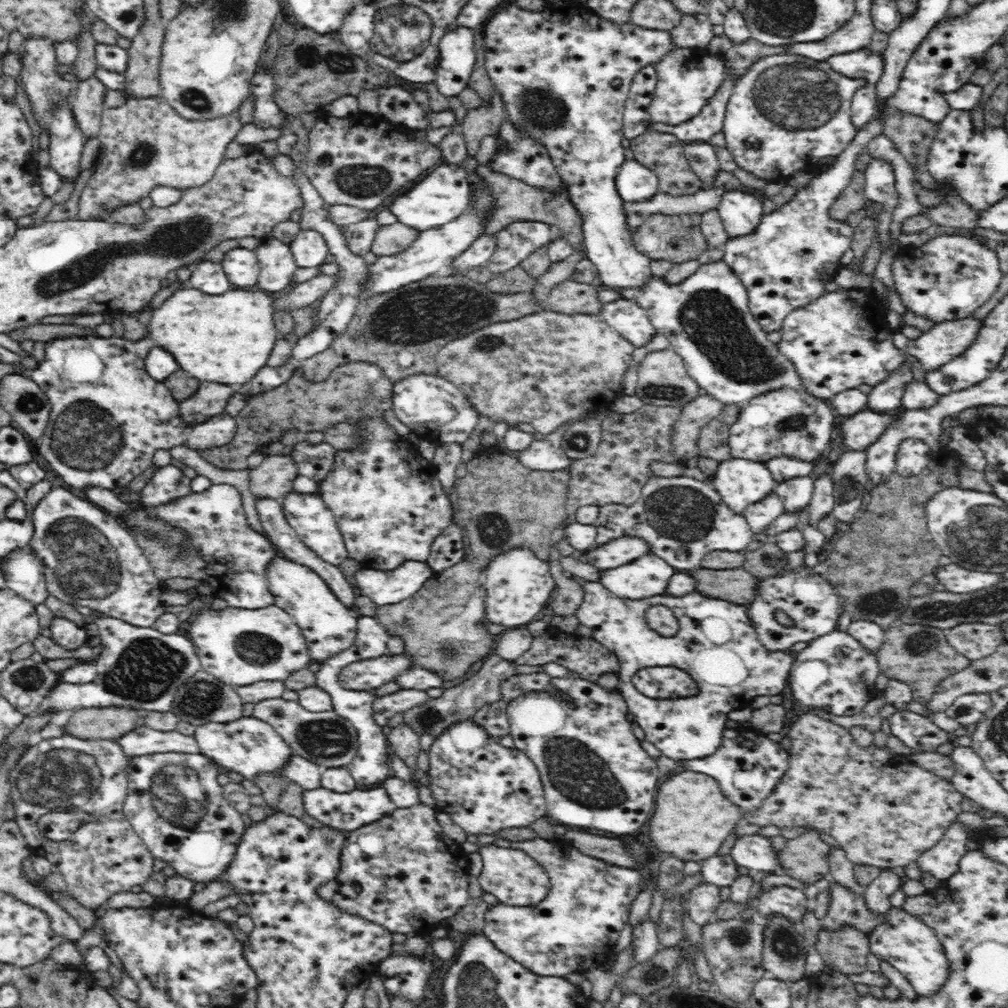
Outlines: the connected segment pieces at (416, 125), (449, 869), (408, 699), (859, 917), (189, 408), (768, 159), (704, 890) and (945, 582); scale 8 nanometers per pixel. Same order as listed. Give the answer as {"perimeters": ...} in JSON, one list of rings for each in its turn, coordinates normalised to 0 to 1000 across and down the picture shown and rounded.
{"perimeters":[[[[381,85],[374,88],[376,114],[392,124],[401,124],[405,128],[416,129],[427,125],[429,111],[421,113],[411,100],[408,90],[398,85]]],[[[411,799],[394,802],[373,815],[346,825],[339,843],[339,856],[331,875],[315,881],[317,889],[329,893],[341,905],[380,918],[387,925],[409,928],[409,923],[425,926],[433,915],[450,909],[464,895],[466,856],[464,848],[452,834],[442,833],[431,804]]],[[[397,684],[391,688],[376,690],[371,696],[371,713],[373,718],[383,722],[386,713],[395,706],[409,701],[421,700],[426,695],[423,686]]],[[[828,877],[822,879],[824,887],[823,901],[814,912],[817,923],[831,925],[835,921],[845,920],[855,926],[863,927],[881,911],[881,904],[870,908],[860,900],[860,894],[845,882],[835,881]]],[[[202,379],[188,395],[179,399],[181,414],[187,420],[198,421],[211,413],[220,411],[226,396],[231,391],[229,382]]],[[[776,54],[762,56],[760,59],[753,60],[732,82],[728,83],[728,90],[724,99],[722,101],[720,112],[718,116],[716,130],[719,135],[720,149],[725,151],[725,154],[730,160],[730,164],[734,168],[747,173],[750,177],[759,179],[760,181],[766,181],[766,179],[773,175],[784,176],[790,171],[800,170],[805,168],[808,175],[812,175],[815,172],[815,168],[811,166],[811,161],[819,157],[819,155],[830,156],[837,148],[843,143],[844,139],[848,136],[850,132],[849,126],[845,123],[844,118],[844,102],[846,99],[846,94],[849,92],[850,86],[854,84],[854,80],[841,78],[835,75],[833,72],[825,69],[825,66],[820,61],[813,62],[812,60],[805,60],[801,57],[796,57],[795,55],[788,54]]],[[[698,875],[683,885],[680,901],[684,910],[690,917],[696,919],[709,913],[708,905],[712,901],[712,897],[716,895],[713,882],[714,880],[708,877]]],[[[943,559],[931,562],[924,569],[931,574],[939,587],[959,589],[978,583],[987,582],[996,575],[995,569],[958,565],[955,562]]]]}

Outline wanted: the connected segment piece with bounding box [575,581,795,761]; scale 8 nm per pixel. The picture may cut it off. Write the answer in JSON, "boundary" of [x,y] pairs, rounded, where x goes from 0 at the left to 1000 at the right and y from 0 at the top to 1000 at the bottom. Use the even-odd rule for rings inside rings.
{"boundary":[[[579,577],[579,592],[570,611],[580,622],[587,625],[588,632],[614,656],[613,687],[622,695],[626,714],[632,716],[639,725],[640,733],[651,739],[659,750],[671,755],[679,753],[697,753],[713,744],[717,736],[717,724],[720,723],[720,706],[714,706],[712,700],[730,700],[732,696],[740,698],[748,690],[766,690],[774,688],[783,679],[783,667],[788,658],[788,651],[779,646],[764,645],[755,638],[748,618],[741,604],[734,599],[713,593],[700,593],[694,589],[681,589],[677,593],[655,590],[643,594],[619,595],[605,590],[595,578]],[[650,601],[663,602],[672,613],[673,624],[669,631],[655,633],[641,617],[642,605]],[[667,661],[679,665],[692,680],[692,688],[679,693],[645,693],[632,687],[631,668],[638,663]]]}

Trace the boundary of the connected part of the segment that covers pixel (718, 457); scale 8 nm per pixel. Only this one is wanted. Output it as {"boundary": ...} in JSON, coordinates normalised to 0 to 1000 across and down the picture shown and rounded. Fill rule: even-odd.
{"boundary":[[[714,415],[701,419],[693,432],[693,452],[706,454],[712,458],[726,454],[722,440],[723,422],[717,420]]]}

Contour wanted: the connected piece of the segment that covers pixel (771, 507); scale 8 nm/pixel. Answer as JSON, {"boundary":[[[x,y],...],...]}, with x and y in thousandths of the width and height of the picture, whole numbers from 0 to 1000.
{"boundary":[[[766,487],[762,494],[748,499],[736,508],[736,511],[748,530],[756,530],[760,529],[765,524],[765,520],[779,508],[775,496],[771,494],[769,487]]]}

